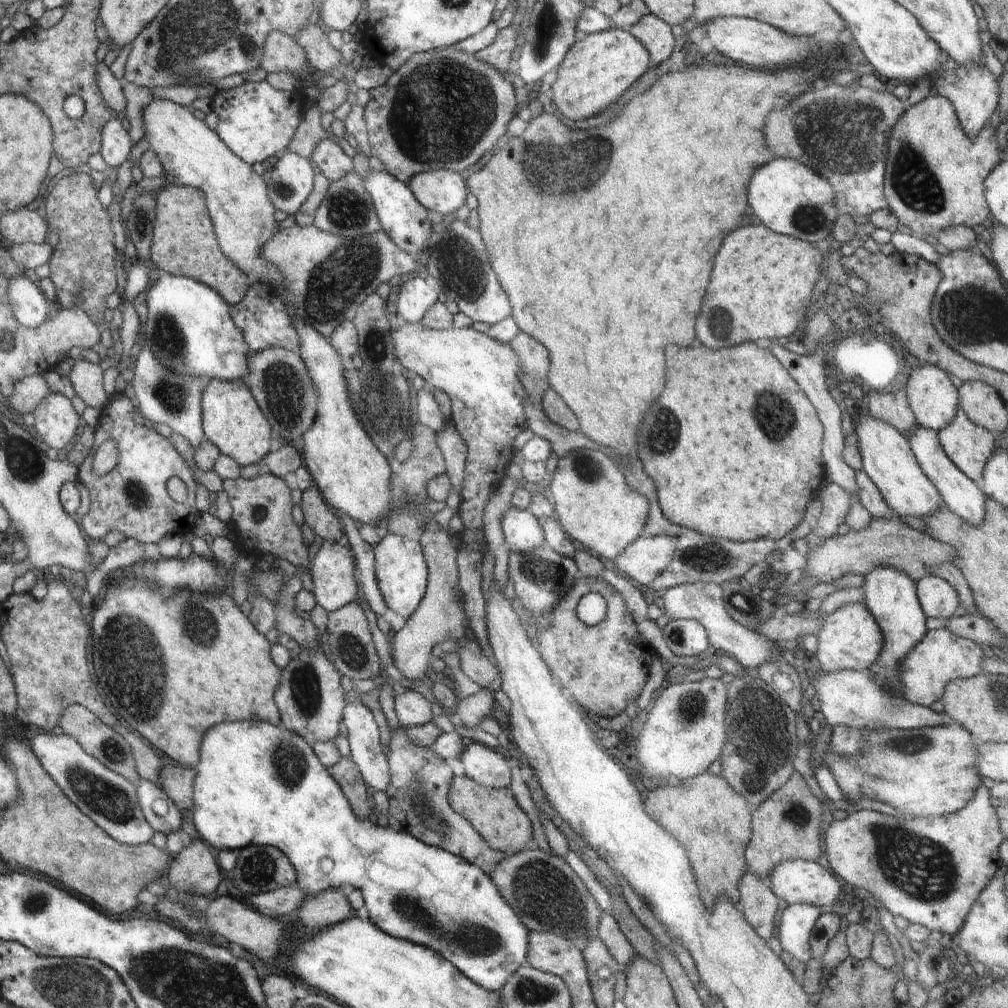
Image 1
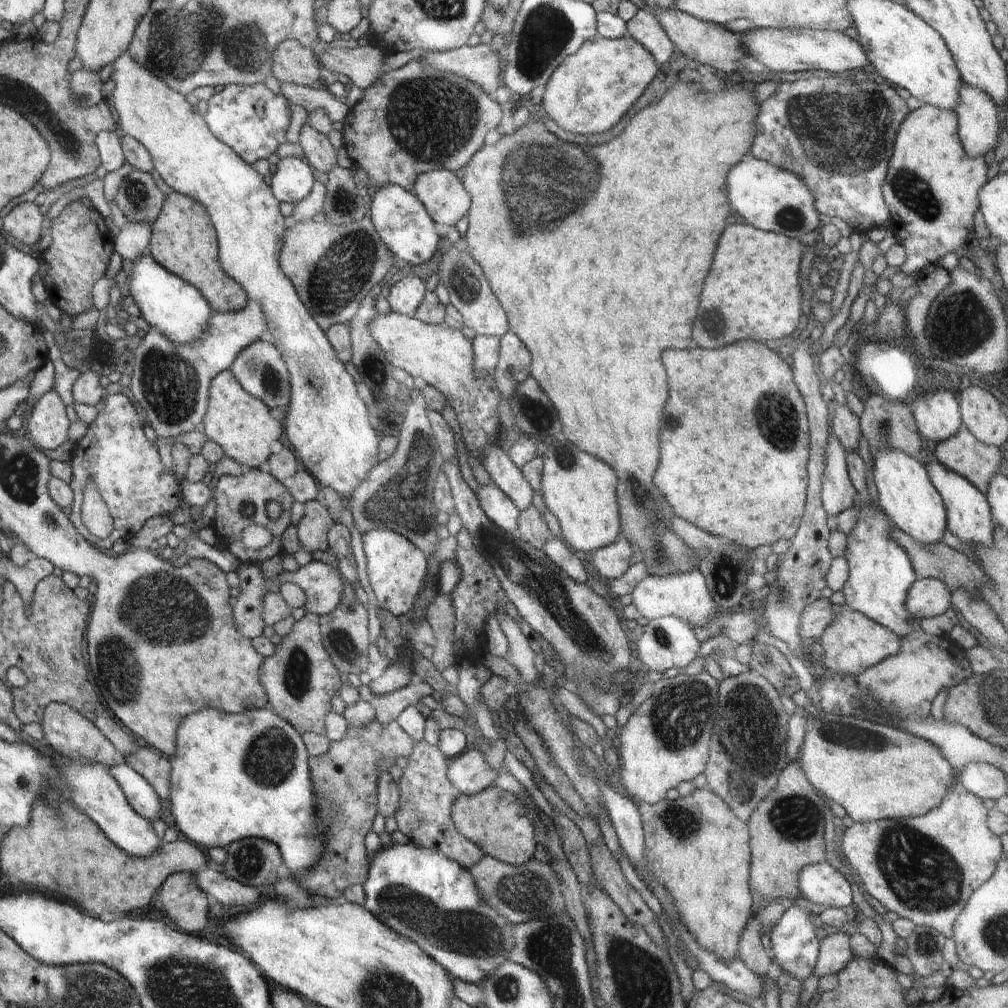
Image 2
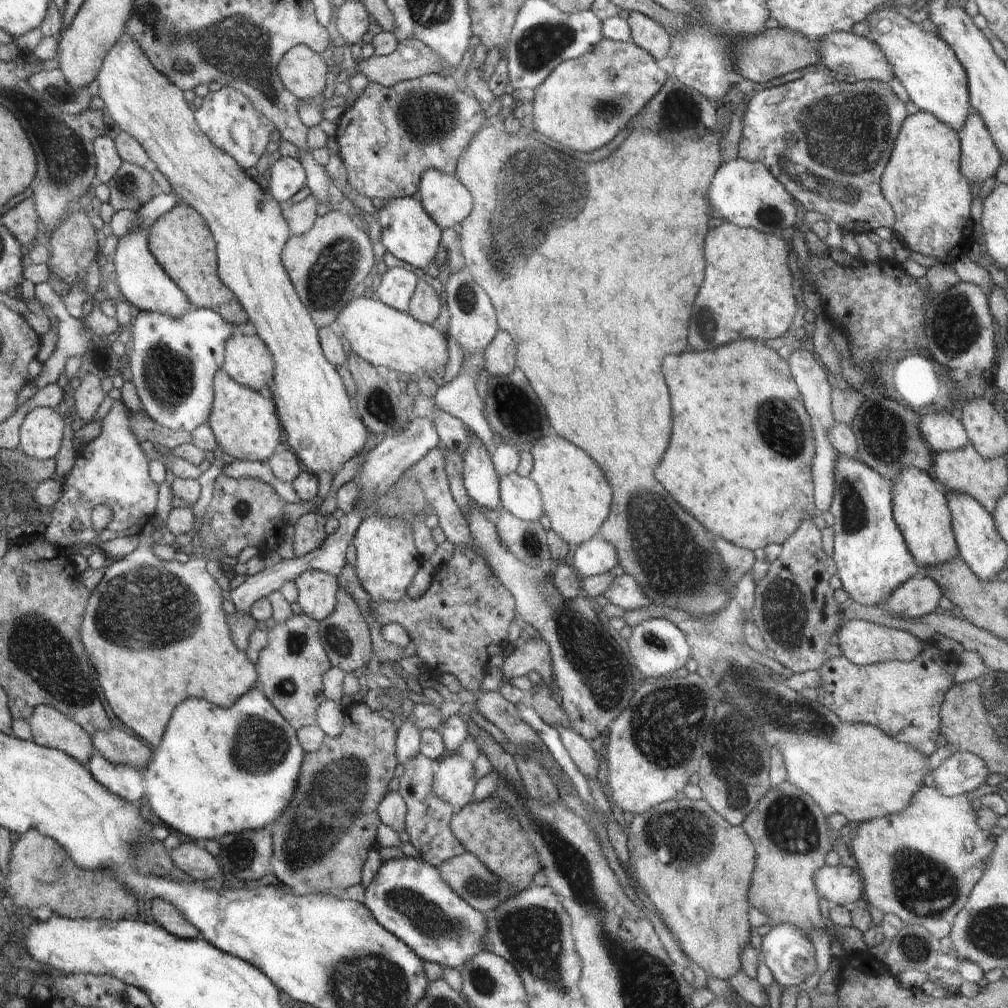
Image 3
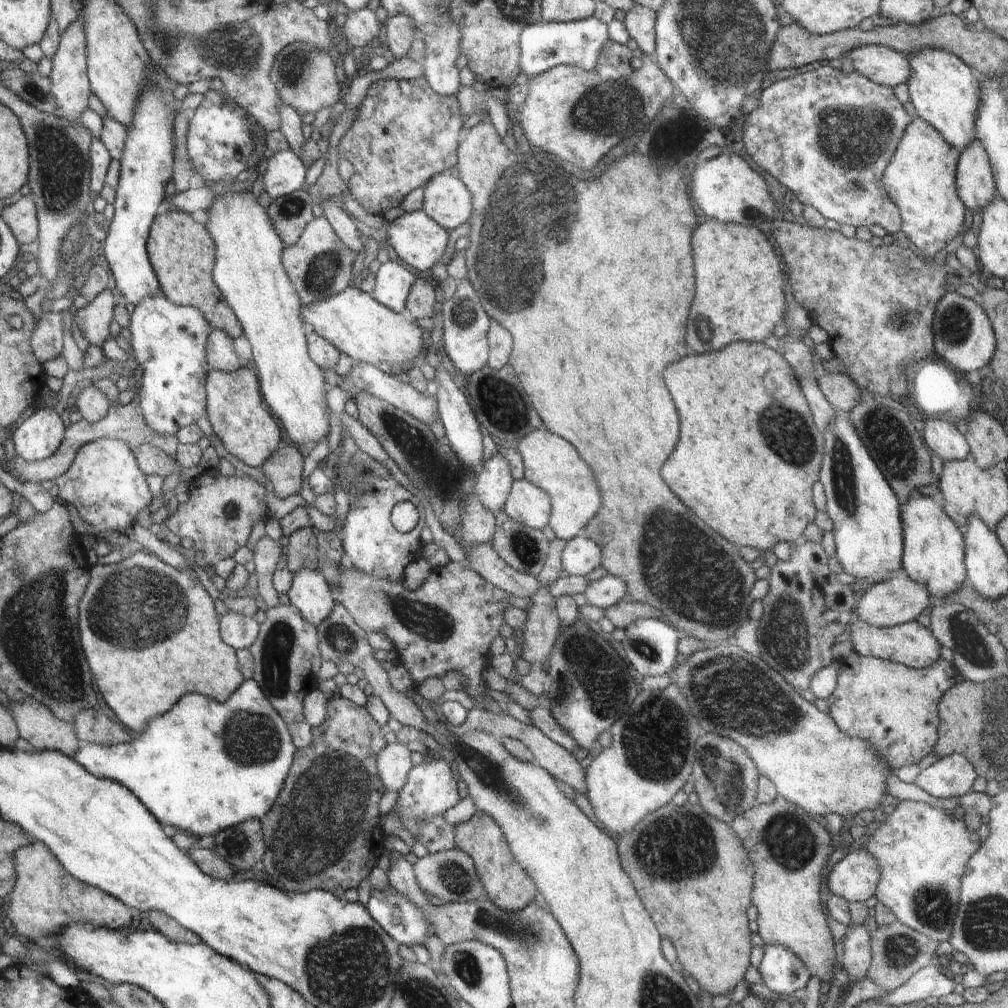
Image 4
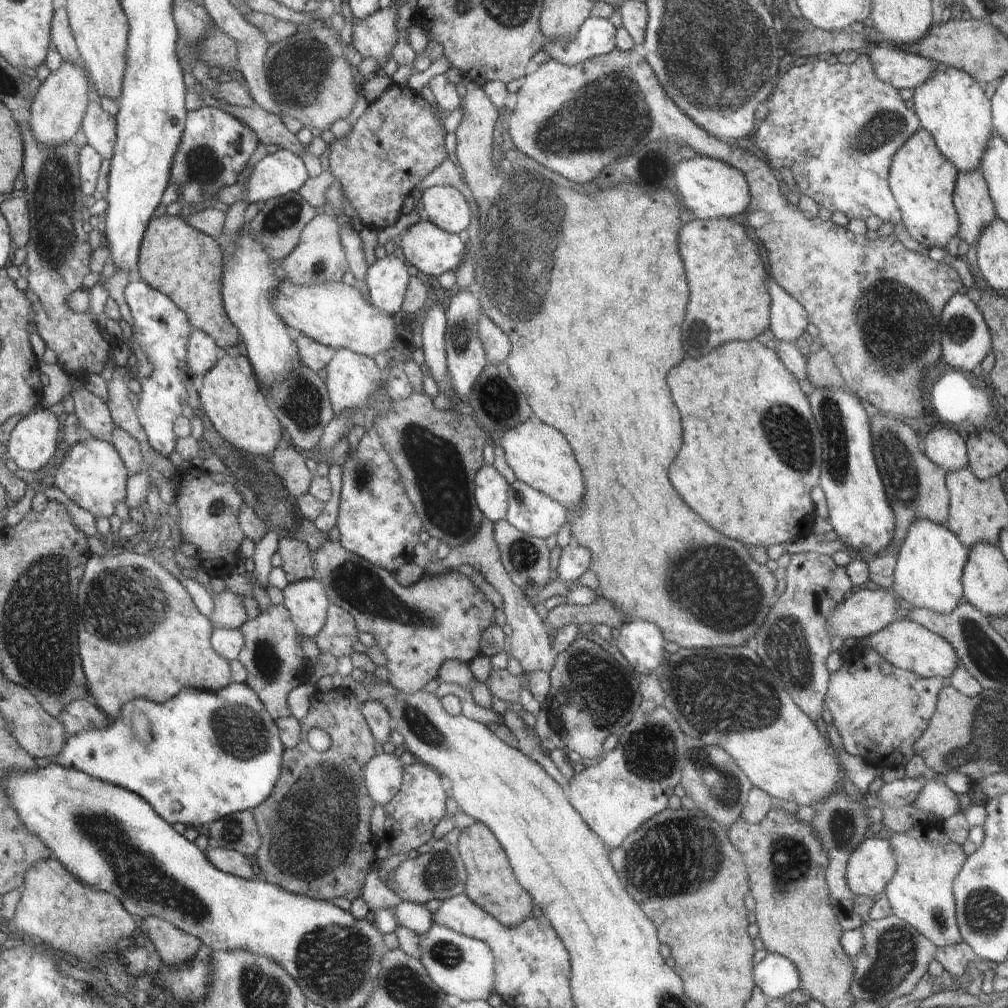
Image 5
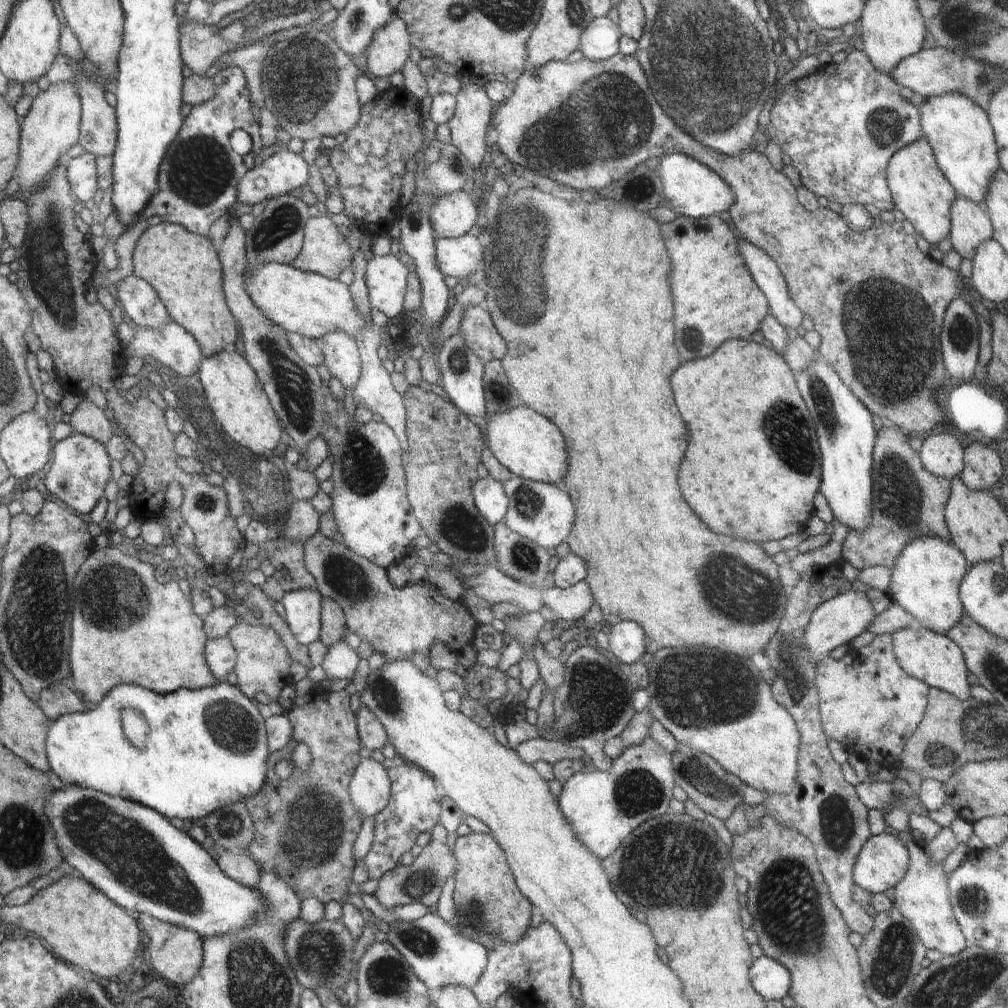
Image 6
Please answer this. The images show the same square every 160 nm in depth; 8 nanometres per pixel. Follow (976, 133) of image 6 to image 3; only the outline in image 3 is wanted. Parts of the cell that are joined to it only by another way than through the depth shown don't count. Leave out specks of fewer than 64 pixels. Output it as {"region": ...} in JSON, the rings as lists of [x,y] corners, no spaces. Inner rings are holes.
{"region":[[[891,4],[874,10],[867,20],[870,23],[868,26],[870,26],[872,38],[876,38],[874,43],[882,50],[882,54],[886,56],[888,64],[892,66],[894,77],[906,89],[910,101],[920,111],[928,111],[929,114],[934,114],[940,122],[944,122],[946,126],[950,126],[950,128],[959,133],[962,130],[962,126],[964,126],[964,122],[966,122],[966,118],[970,116],[972,108],[969,100],[968,76],[964,66],[960,64],[960,60],[956,57],[954,50],[942,38],[939,38],[937,34],[926,32],[922,26],[915,24],[912,19],[909,19],[909,13]]]}

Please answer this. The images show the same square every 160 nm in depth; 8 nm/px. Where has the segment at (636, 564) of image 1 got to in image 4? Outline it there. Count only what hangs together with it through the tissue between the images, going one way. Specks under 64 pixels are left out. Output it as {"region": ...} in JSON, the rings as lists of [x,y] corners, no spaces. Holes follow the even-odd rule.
{"region":[[[586,536],[567,541],[561,556],[563,569],[576,576],[586,576],[601,564],[601,560],[602,549]]]}

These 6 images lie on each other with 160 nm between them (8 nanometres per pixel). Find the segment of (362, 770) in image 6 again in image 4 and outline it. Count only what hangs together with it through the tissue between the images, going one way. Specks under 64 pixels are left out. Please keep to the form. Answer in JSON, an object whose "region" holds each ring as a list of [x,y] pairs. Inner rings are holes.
{"region":[[[394,741],[380,750],[376,757],[376,766],[379,769],[379,777],[383,779],[384,786],[388,790],[398,792],[407,781],[407,774],[413,767],[412,752],[408,745]]]}

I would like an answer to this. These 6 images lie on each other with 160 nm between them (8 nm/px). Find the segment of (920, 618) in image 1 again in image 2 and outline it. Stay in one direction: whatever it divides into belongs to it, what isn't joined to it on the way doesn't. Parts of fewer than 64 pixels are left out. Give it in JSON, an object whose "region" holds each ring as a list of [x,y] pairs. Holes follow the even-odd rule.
{"region":[[[865,493],[860,494],[860,499],[855,498],[855,503],[861,504],[859,517],[848,535],[844,555],[849,566],[849,577],[841,590],[846,598],[845,607],[861,612],[902,638],[918,627],[906,606],[909,588],[917,578],[908,555],[891,536],[892,522],[880,506],[876,507]]]}

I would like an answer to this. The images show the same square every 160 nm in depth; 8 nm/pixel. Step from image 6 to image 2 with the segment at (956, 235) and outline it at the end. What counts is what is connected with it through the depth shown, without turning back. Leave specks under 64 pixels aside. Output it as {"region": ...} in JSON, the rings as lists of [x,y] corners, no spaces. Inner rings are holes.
{"region":[[[960,81],[955,113],[958,136],[968,156],[984,156],[988,150],[995,148],[997,134],[1001,132],[996,106],[989,94]]]}

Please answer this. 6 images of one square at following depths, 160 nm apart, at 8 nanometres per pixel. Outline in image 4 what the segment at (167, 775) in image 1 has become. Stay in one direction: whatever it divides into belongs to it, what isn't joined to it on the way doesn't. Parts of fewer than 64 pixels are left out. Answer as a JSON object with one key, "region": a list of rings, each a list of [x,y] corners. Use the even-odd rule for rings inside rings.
{"region":[[[85,710],[76,716],[72,725],[80,743],[112,746],[132,740],[122,724],[108,711]]]}

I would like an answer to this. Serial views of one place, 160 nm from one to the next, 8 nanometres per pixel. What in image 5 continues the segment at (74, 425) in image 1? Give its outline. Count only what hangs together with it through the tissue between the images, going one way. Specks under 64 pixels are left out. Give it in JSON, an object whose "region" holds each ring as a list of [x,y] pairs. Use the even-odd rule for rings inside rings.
{"region":[[[50,408],[32,412],[22,417],[10,433],[7,458],[12,458],[18,468],[38,472],[38,468],[42,468],[48,460],[53,460],[52,456],[56,454],[58,432],[61,432],[60,425],[58,418],[50,412]]]}

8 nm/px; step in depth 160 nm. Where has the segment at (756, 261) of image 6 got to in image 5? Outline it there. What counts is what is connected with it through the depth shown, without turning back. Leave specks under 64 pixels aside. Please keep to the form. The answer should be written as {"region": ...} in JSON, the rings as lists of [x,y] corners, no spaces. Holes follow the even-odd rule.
{"region":[[[770,278],[766,284],[771,296],[769,328],[778,341],[796,345],[797,338],[804,334],[810,324],[806,309],[776,284],[774,279]]]}

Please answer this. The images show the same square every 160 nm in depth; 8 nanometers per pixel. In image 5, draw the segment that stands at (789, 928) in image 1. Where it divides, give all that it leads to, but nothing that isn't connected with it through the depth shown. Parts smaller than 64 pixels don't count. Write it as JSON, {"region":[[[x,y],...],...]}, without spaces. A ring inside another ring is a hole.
{"region":[[[768,955],[753,966],[755,985],[770,999],[785,998],[789,992],[800,989],[801,980],[796,966],[785,956]]]}

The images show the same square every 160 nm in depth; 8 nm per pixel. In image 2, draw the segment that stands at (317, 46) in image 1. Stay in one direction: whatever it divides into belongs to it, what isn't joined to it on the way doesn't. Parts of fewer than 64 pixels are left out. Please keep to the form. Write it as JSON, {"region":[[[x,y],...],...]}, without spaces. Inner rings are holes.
{"region":[[[373,42],[355,49],[326,44],[324,51],[316,52],[316,58],[319,59],[322,68],[334,76],[337,74],[347,76],[353,86],[358,86],[362,90],[371,85],[384,69],[387,69],[384,63],[385,56]]]}

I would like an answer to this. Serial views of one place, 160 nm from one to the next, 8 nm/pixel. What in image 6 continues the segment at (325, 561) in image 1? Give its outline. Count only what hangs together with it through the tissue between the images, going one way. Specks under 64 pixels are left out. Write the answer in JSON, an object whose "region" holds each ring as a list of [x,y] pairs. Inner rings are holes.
{"region":[[[303,588],[284,593],[281,600],[286,612],[284,620],[300,644],[310,645],[310,642],[318,641],[318,636],[322,634],[320,600],[323,600],[323,595],[315,588]]]}

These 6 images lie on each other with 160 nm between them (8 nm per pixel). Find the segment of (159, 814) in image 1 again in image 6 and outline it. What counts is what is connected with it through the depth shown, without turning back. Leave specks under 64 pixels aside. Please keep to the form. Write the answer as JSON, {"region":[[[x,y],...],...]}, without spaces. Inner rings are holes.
{"region":[[[227,680],[220,681],[214,686],[204,687],[203,689],[178,689],[175,693],[165,695],[158,694],[135,684],[122,683],[121,685],[115,686],[98,706],[90,706],[89,709],[83,713],[65,714],[56,721],[50,722],[49,725],[51,727],[47,732],[47,757],[50,759],[51,770],[61,778],[64,785],[77,784],[86,788],[93,788],[107,795],[125,798],[157,810],[166,818],[182,818],[182,820],[190,821],[200,820],[200,818],[214,813],[215,810],[222,809],[223,806],[240,801],[246,802],[247,799],[257,795],[265,786],[266,758],[268,758],[269,746],[267,743],[267,728],[264,728],[264,718],[262,718],[262,714],[254,708],[254,703],[251,701],[251,698],[248,698],[237,685],[230,685]],[[127,708],[142,713],[142,716],[149,724],[151,734],[143,749],[134,746],[124,734],[121,716],[123,710]]]}

